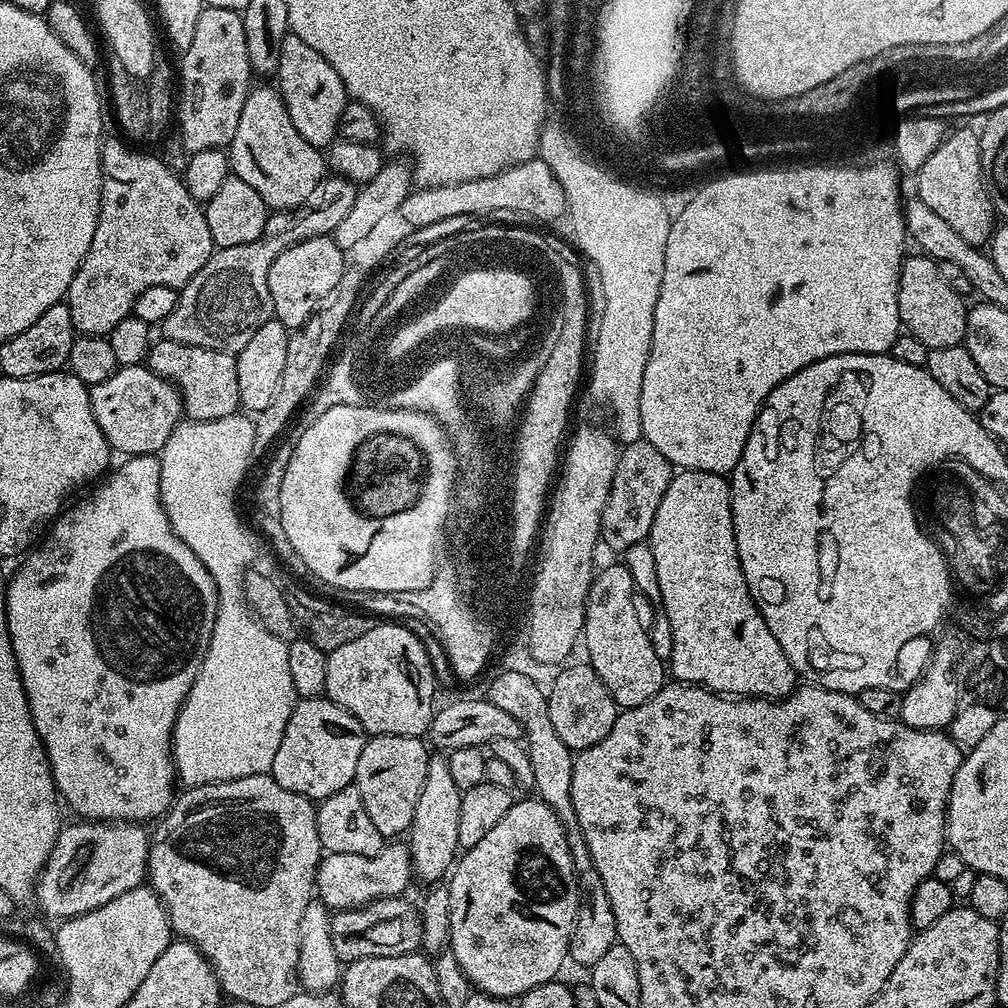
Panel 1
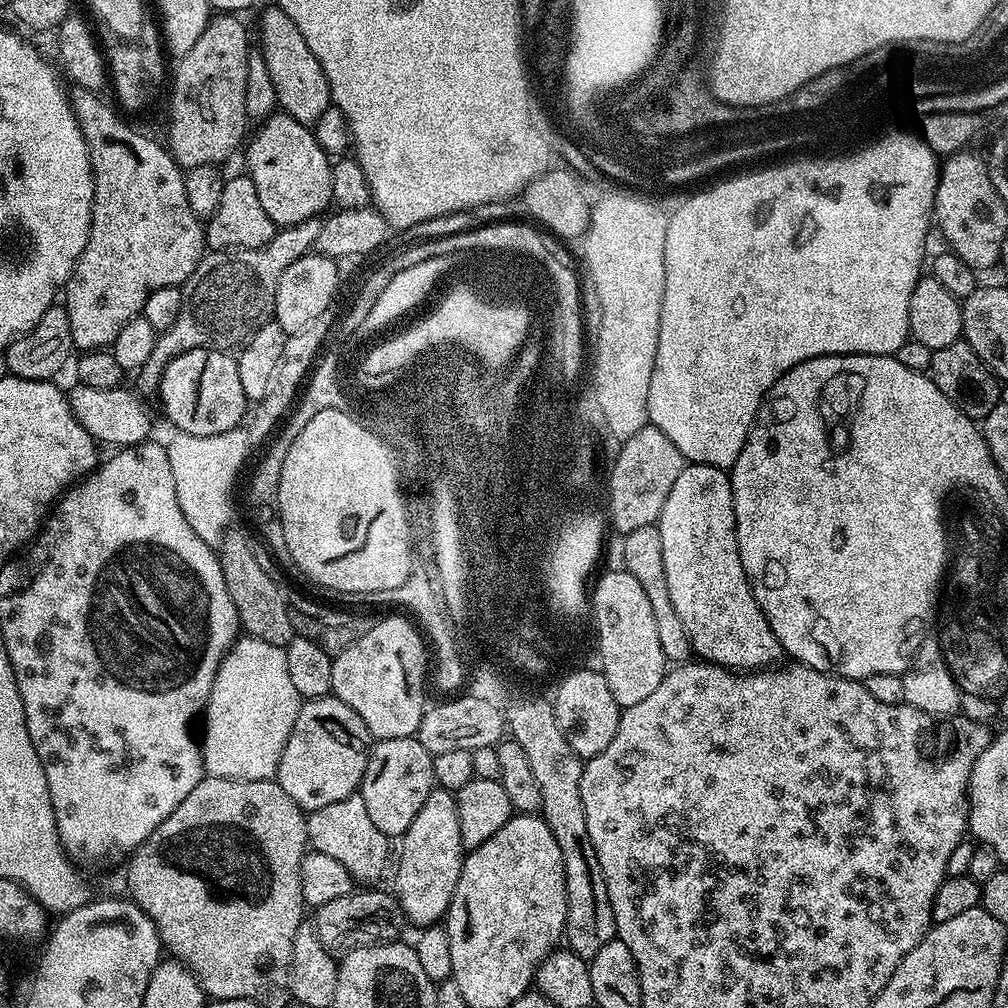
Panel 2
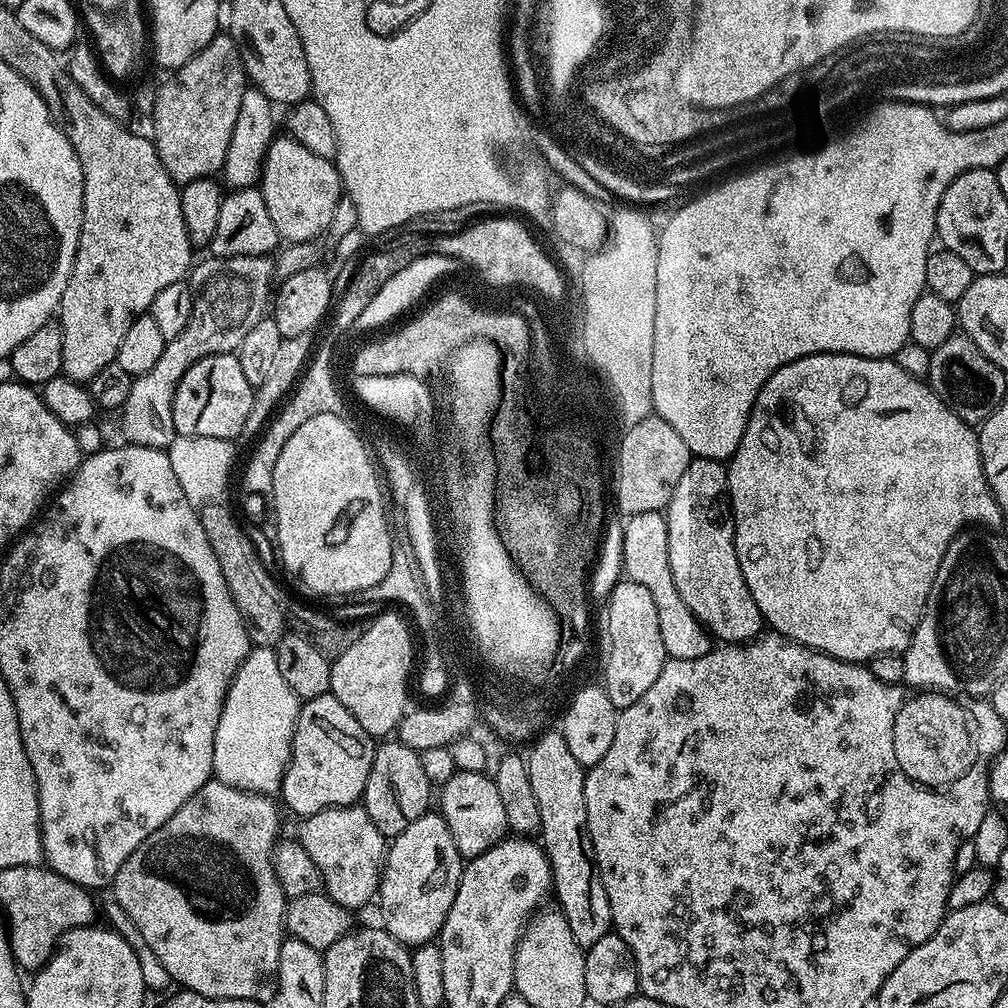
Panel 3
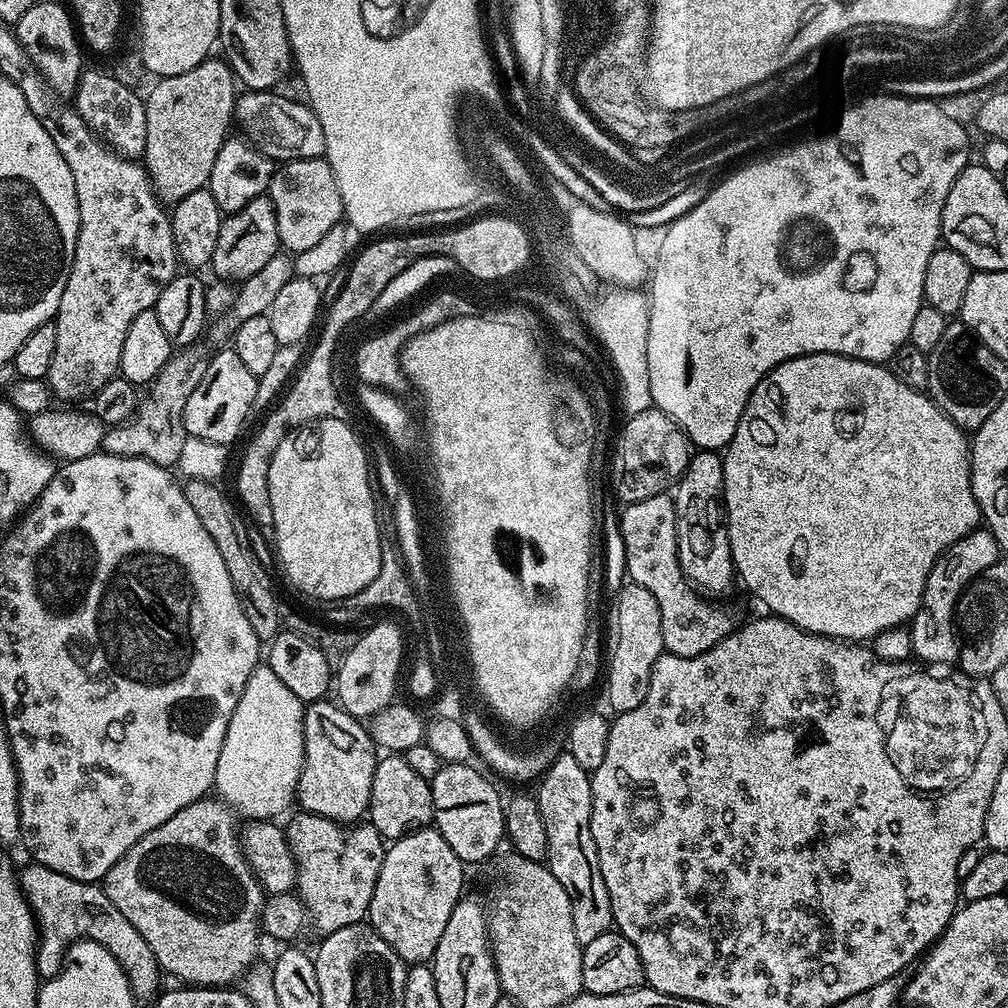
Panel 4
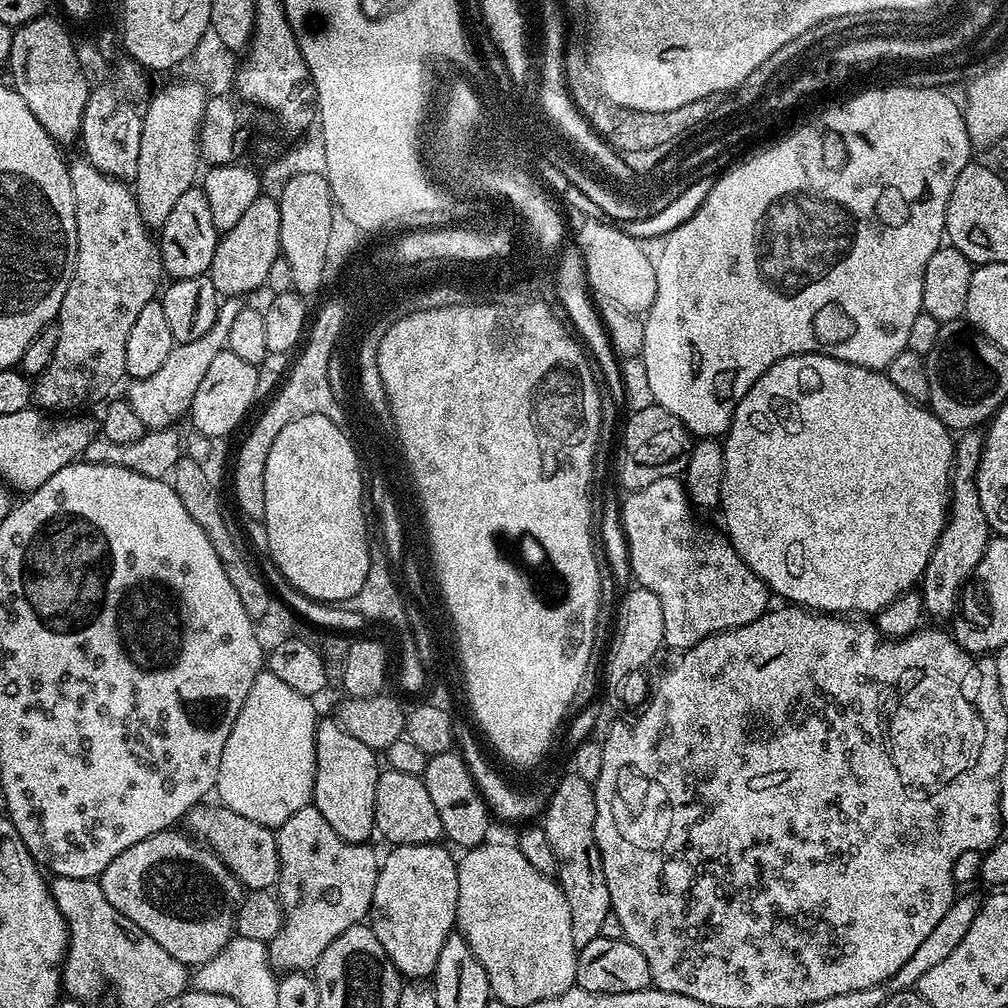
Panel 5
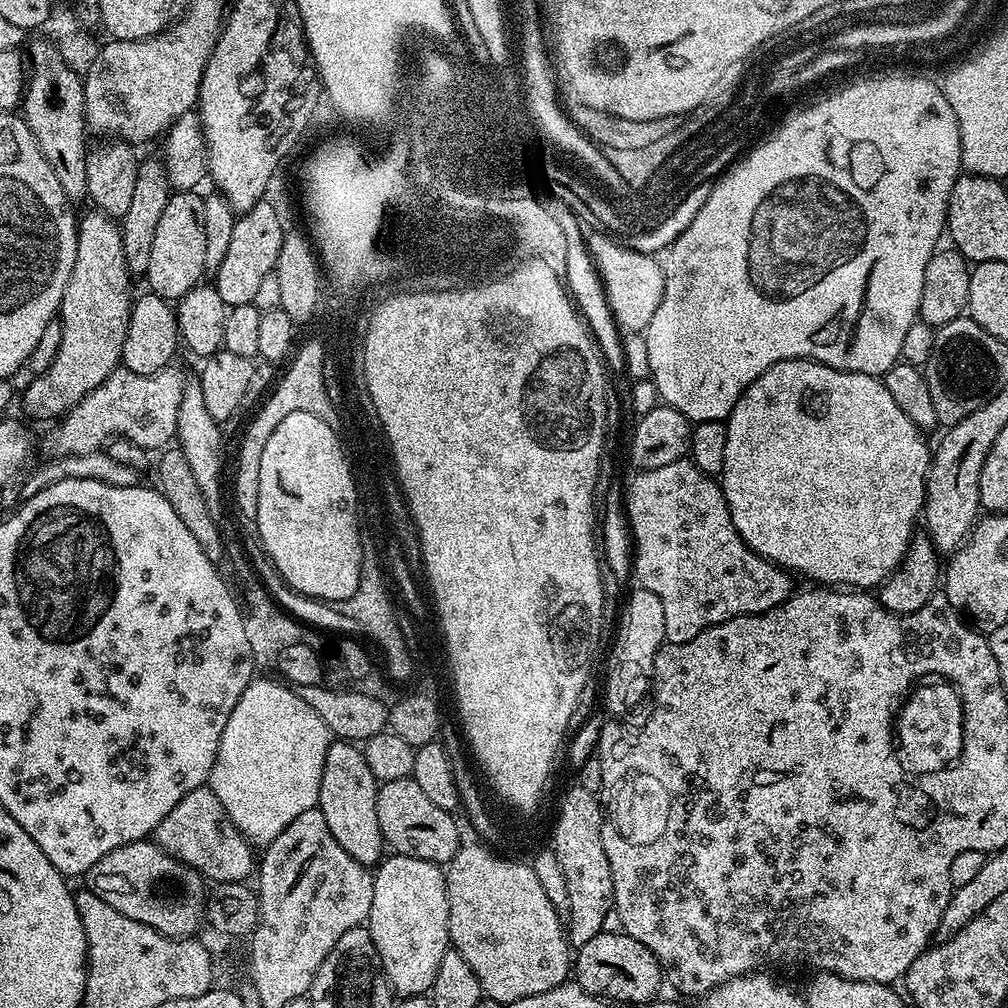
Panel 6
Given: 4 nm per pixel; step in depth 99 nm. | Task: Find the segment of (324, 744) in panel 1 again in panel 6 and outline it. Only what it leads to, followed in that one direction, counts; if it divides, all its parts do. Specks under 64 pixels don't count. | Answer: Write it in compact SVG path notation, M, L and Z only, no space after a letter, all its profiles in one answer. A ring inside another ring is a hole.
M333 739L330 750L326 750L326 766L322 766L318 807L322 818L326 818L326 826L330 826L330 834L338 838L338 846L354 862L365 866L379 865L386 852L384 835L378 826L377 787L378 781L370 774L370 766L366 766L363 751L355 743Z

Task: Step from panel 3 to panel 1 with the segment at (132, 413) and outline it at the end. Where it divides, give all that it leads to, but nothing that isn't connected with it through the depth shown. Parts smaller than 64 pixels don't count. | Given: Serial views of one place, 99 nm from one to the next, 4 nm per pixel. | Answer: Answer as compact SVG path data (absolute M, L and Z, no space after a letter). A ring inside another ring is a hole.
M344 182L336 197L325 208L308 210L276 210L269 215L266 226L254 242L242 242L242 246L216 248L212 257L179 289L174 310L163 322L162 336L186 346L219 348L221 352L237 353L250 342L258 326L273 319L270 298L270 266L274 258L290 246L303 240L332 236L338 222L350 214L358 191L355 183Z

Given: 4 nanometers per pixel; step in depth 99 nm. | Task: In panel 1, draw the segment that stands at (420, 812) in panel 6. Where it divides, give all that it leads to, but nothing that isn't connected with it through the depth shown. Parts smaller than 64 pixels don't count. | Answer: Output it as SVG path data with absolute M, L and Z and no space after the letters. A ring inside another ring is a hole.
M402 734L372 736L364 741L362 758L358 758L358 770L354 783L362 794L362 802L366 802L366 814L370 814L374 826L378 829L378 834L386 838L403 837L412 827L414 806L418 806L418 794L422 794L422 785L426 783L426 770L430 755L429 745L427 743L424 745L424 742L421 737Z

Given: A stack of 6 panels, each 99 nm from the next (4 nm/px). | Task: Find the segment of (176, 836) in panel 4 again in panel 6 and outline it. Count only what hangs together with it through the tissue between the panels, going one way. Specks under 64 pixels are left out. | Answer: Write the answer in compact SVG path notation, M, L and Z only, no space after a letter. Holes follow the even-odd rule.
M145 838L142 840L135 840L134 842L130 842L126 846L118 846L118 850L110 850L110 854L106 854L106 858L98 858L98 862L94 862L94 866L90 866L90 870L88 872L84 873L82 880L83 880L83 883L84 882L88 883L88 884L85 884L87 891L93 892L94 894L98 894L98 898L102 898L102 902L110 902L110 906L114 906L114 910L118 910L122 914L126 914L126 918L134 918L134 922L142 922L143 924L149 924L150 927L155 930L155 932L160 932L164 936L174 936L177 938L192 938L197 935L196 931L199 930L200 924L201 924L201 928L202 928L202 921L204 920L204 902L206 899L206 881L205 881L204 877L201 876L199 872L195 872L195 870L193 868L191 868L190 866L186 866L185 864L183 864L181 860L176 860L170 854L166 854L151 839Z

